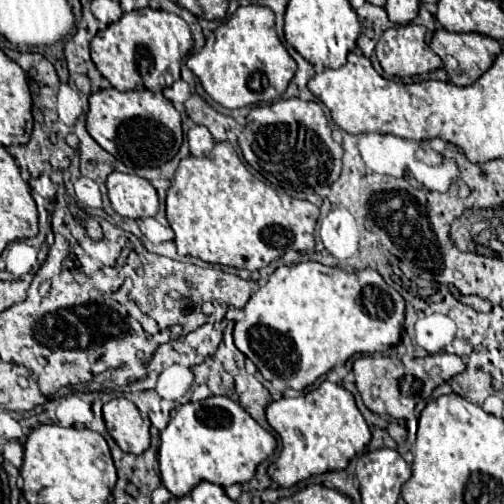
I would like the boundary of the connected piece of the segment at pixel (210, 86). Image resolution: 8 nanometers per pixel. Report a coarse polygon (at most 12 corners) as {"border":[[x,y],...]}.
{"border":[[238,8],[186,66],[214,102],[270,104],[296,72],[274,12]]}

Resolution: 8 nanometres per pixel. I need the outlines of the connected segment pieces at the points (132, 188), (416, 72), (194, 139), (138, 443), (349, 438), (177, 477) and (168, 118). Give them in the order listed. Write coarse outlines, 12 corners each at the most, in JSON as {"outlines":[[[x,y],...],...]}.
{"outlines":[[[136,174],[106,178],[116,214],[156,216],[156,188]],[[424,26],[388,28],[376,56],[388,76],[422,76],[442,66]],[[206,126],[188,132],[192,156],[210,156],[214,148]],[[126,398],[102,406],[108,434],[130,454],[150,446],[138,408]],[[328,380],[270,402],[282,442],[268,476],[290,488],[366,452],[354,396]],[[230,398],[172,412],[166,490],[254,478],[276,440]],[[162,92],[90,94],[88,134],[130,168],[162,166],[182,144]]]}

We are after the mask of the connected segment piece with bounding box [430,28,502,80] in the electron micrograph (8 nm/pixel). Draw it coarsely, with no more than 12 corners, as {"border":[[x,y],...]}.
{"border":[[434,32],[430,48],[454,56],[470,80],[482,76],[502,44],[476,32]]}

